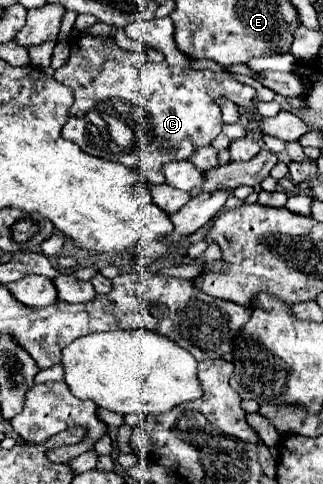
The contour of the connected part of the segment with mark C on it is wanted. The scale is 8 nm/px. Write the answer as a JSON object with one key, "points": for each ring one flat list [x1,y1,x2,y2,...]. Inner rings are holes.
{"points":[[80,36,72,44,68,62,54,72,54,78,58,82,70,86,74,92,74,104,68,112,68,122,62,128,62,138,78,144,80,150,90,156,118,162,128,168,144,166,144,168,160,172,162,164,168,164,172,160,186,160,192,154,192,150,196,150,200,146,210,146,212,138,216,134,220,134,220,128,222,128,222,114,216,104,218,96,232,100,236,106,256,106,258,112,262,108,262,102,256,102,256,90,250,88,248,84,240,84,234,78,230,78,226,74,216,74,212,70,192,70,192,68,170,66,166,62,152,62,146,56,146,52,122,50,114,42,114,38],[102,112,118,118,128,128,132,128,134,138,128,148,122,148,122,150,104,150,102,148,102,120,98,118,98,116,102,116]]}

